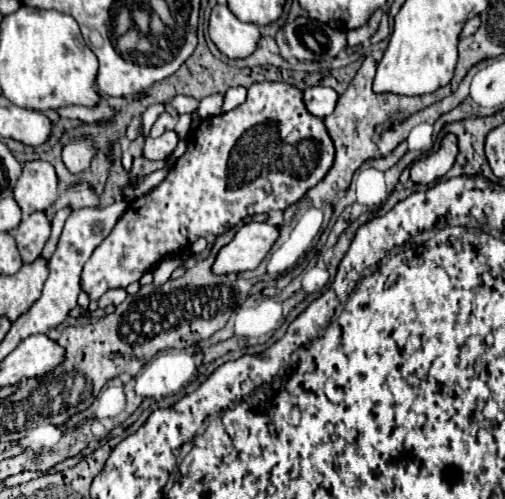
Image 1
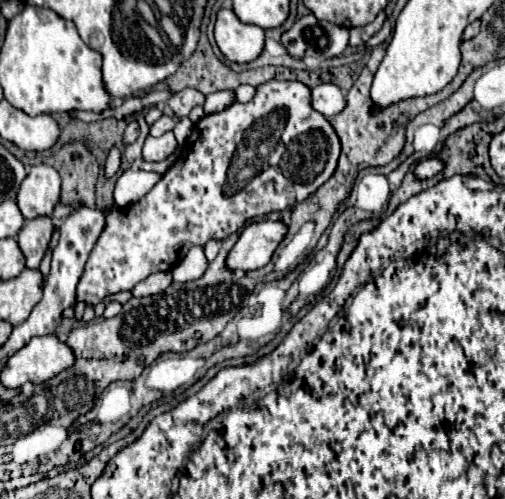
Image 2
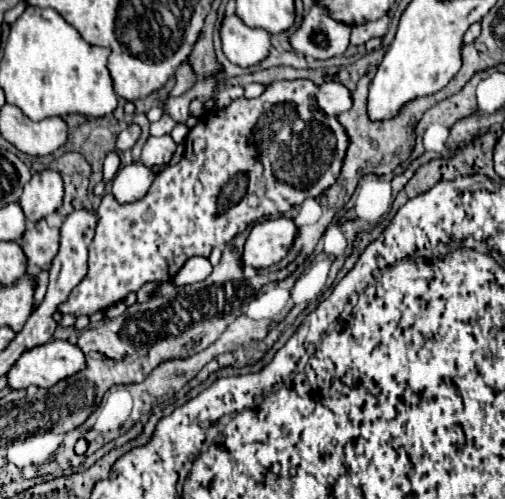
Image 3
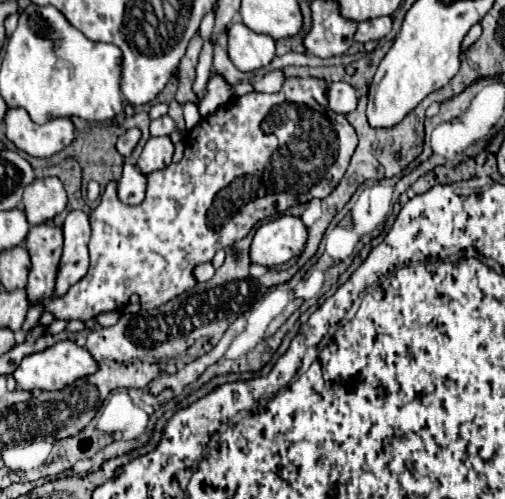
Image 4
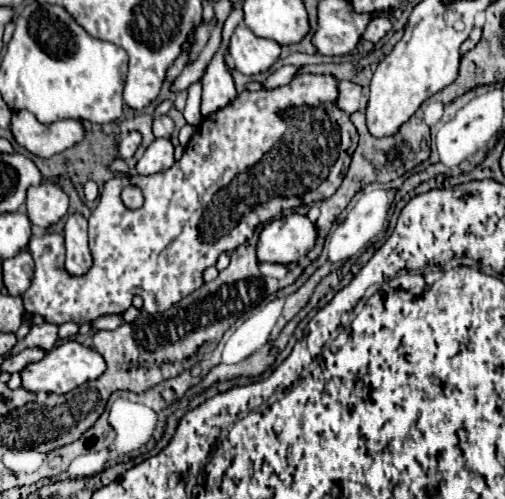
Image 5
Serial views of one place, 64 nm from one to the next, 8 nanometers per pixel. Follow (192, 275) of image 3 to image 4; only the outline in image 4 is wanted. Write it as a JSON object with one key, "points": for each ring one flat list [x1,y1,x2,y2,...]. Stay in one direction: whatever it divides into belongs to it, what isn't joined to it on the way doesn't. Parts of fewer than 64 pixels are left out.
{"points":[[202,262,202,264,196,264,194,268,194,278,196,282,206,282,214,276,214,266,210,262]]}

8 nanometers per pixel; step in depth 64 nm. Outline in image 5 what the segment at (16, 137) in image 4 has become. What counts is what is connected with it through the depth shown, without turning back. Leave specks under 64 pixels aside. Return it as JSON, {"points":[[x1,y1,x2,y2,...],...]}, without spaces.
{"points":[[20,110,12,114,10,130,14,140,22,148,26,148,28,152,40,158,50,158,74,146,84,136,84,128,80,120,56,120,44,126,28,110]]}

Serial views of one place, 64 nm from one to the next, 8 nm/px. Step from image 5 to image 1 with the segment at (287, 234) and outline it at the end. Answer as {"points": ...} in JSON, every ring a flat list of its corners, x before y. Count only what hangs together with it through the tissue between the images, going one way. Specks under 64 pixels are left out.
{"points":[[266,222,244,224,234,238,222,246,214,258,212,272,230,274,254,270,278,238,278,228]]}

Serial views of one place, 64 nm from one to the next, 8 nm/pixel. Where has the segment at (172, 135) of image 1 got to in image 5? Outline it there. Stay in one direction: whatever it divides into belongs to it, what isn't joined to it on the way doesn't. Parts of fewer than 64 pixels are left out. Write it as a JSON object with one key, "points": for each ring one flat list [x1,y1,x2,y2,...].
{"points":[[156,138,136,164,138,174,156,174,164,172,174,164,174,146,168,138]]}

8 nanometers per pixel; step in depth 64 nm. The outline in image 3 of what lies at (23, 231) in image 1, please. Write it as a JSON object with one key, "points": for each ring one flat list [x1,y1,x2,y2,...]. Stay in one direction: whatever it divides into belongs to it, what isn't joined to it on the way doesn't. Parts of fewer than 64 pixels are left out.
{"points":[[38,220,30,228,26,228,24,236,18,240,26,258,28,258,28,274,38,276,40,270,50,268,50,262,57,254,60,240,60,229,52,228,46,220]]}

